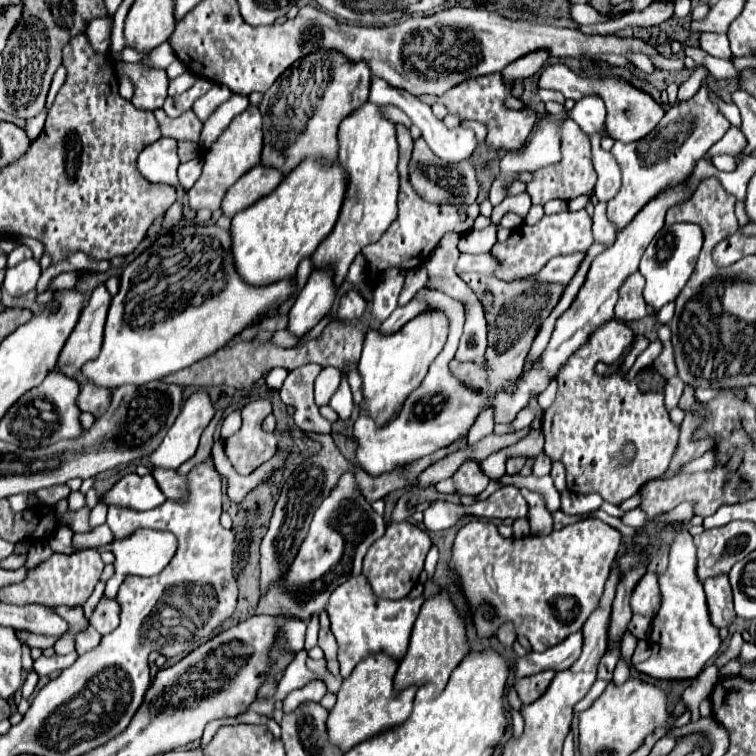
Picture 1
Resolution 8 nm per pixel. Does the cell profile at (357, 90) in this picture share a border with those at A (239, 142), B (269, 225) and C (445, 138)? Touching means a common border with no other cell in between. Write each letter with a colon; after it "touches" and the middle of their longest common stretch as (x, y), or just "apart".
A: touches (262, 132)
B: touches (316, 160)
C: touches (368, 87)

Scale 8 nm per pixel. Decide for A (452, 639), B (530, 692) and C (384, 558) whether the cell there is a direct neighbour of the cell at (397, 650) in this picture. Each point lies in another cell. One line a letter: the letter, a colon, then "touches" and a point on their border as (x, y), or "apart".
A: touches (412, 629)
B: apart
C: touches (376, 595)

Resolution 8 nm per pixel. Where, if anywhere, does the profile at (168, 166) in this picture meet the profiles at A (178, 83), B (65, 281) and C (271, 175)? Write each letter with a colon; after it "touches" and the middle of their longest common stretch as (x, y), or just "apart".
A: apart
B: apart
C: apart

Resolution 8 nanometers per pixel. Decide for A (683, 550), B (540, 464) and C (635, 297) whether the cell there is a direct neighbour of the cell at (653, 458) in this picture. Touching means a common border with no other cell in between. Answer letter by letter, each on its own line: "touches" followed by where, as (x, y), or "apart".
A: apart
B: touches (548, 456)
C: touches (620, 320)

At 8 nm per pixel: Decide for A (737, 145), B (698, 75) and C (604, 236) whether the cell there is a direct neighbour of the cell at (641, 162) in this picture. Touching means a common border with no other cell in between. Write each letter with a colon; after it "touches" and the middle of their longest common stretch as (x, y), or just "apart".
A: touches (717, 141)
B: touches (692, 95)
C: touches (608, 216)

